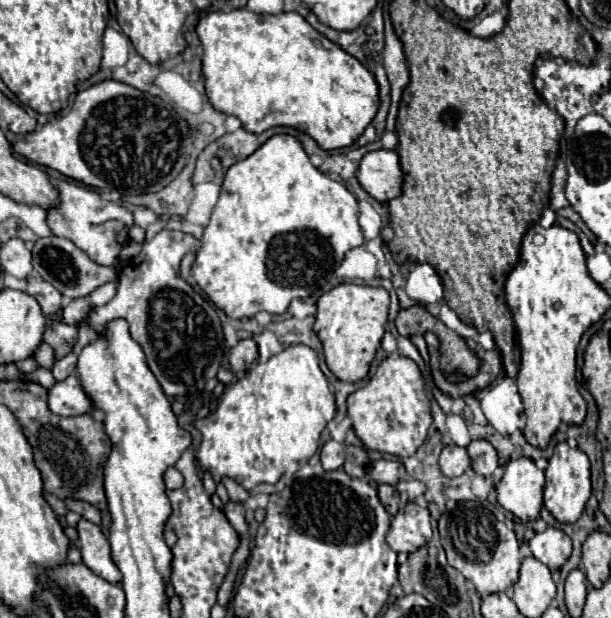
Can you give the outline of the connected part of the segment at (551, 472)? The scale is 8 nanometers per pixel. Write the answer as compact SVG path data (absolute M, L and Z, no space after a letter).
M559 442L545 470L545 508L555 516L561 524L575 524L585 510L585 504L591 496L591 476L589 476L589 460L579 448L571 448L567 442Z

